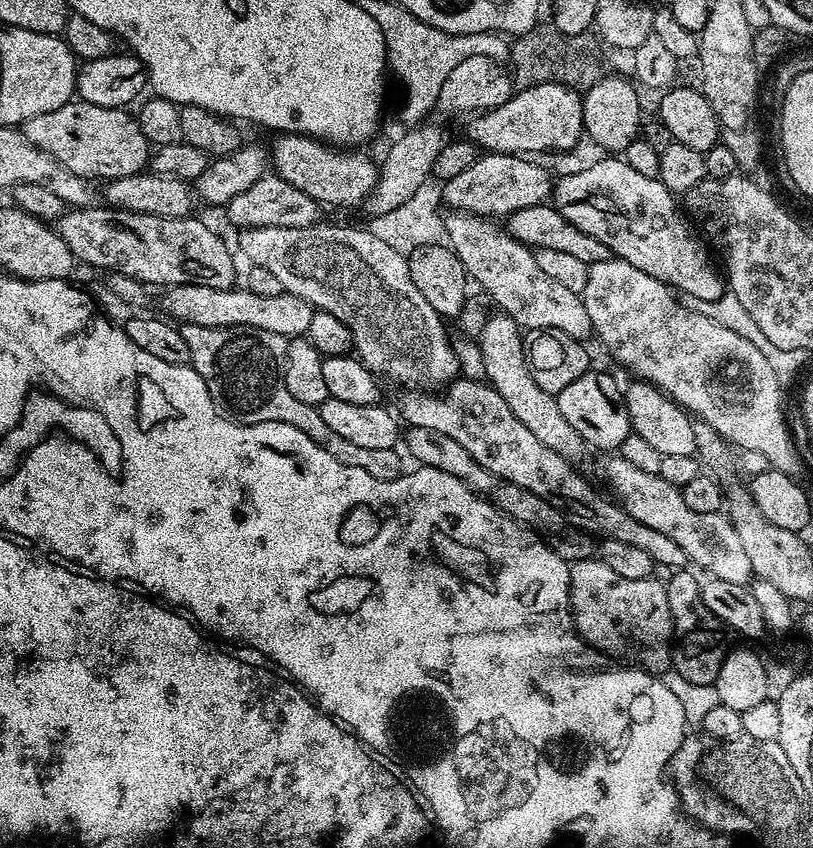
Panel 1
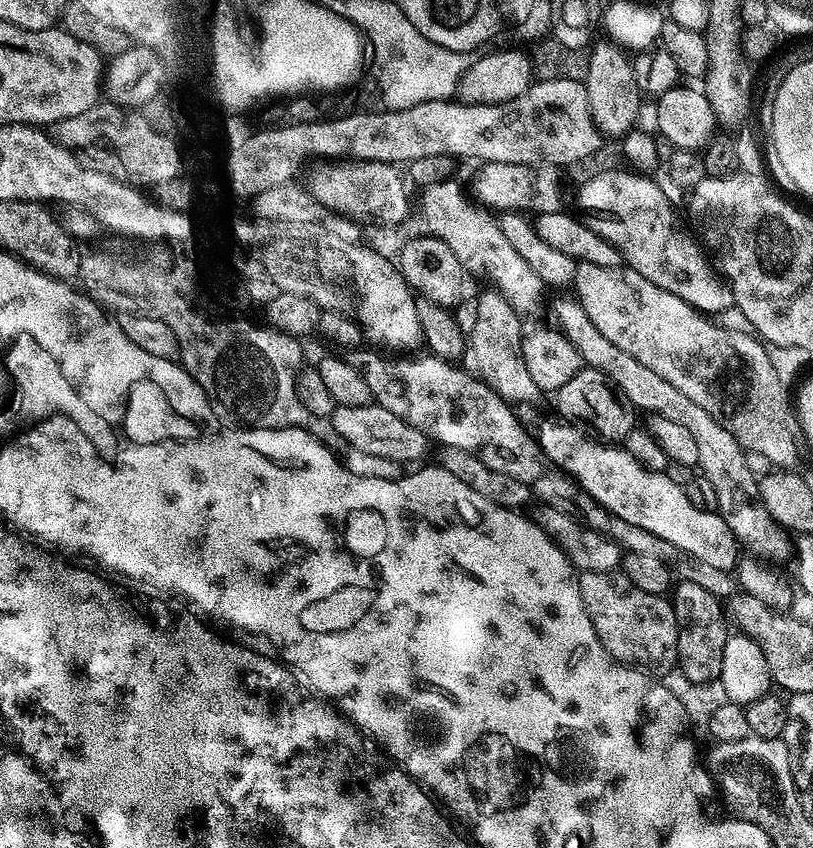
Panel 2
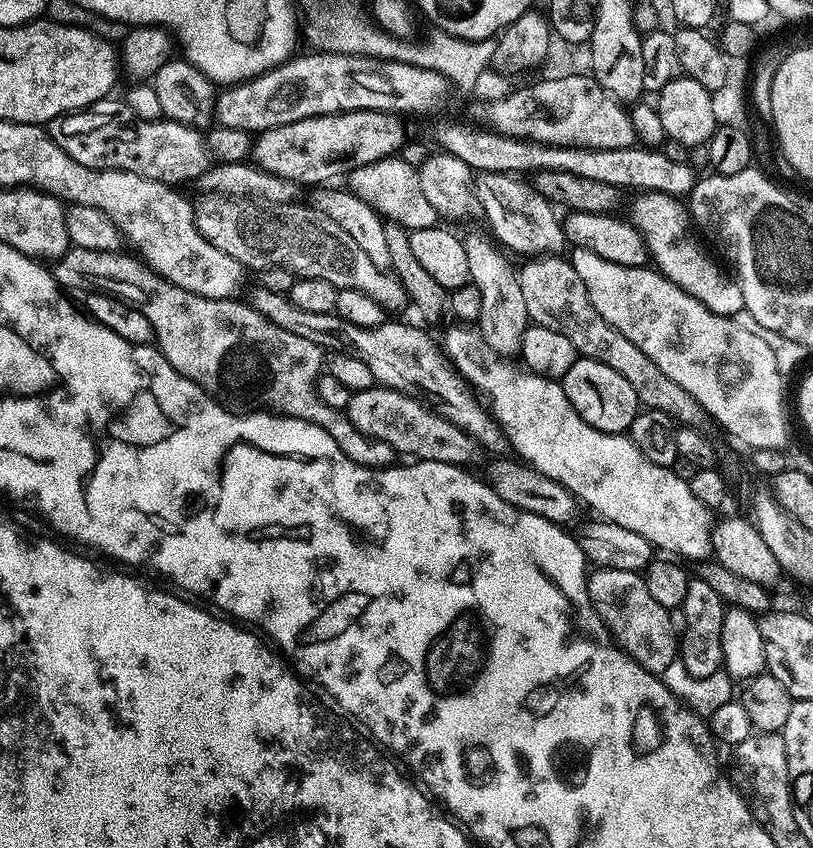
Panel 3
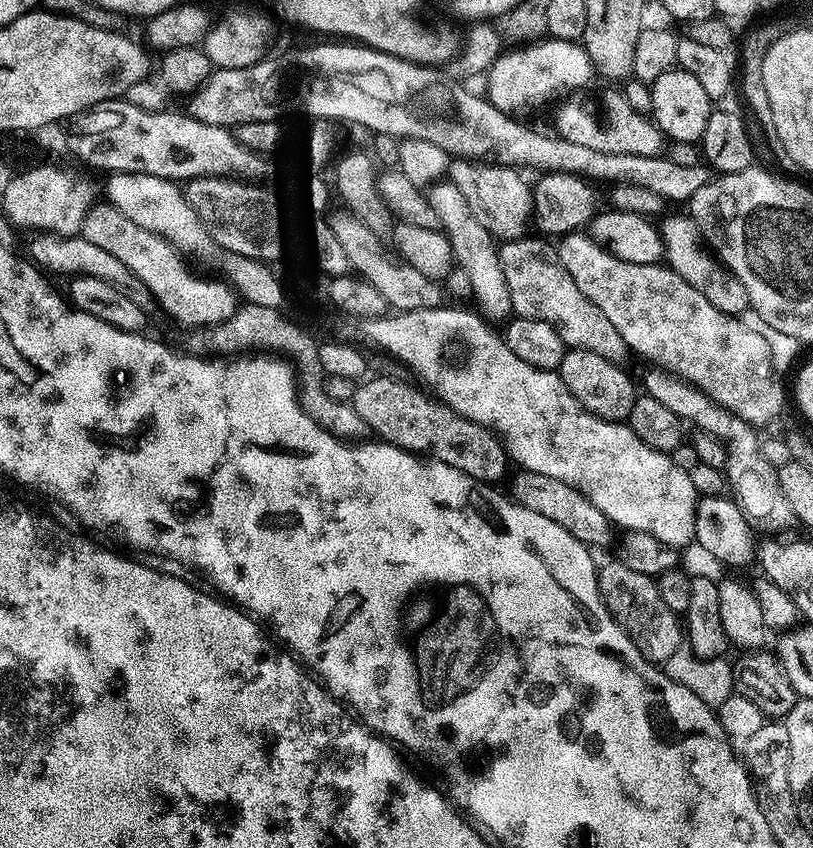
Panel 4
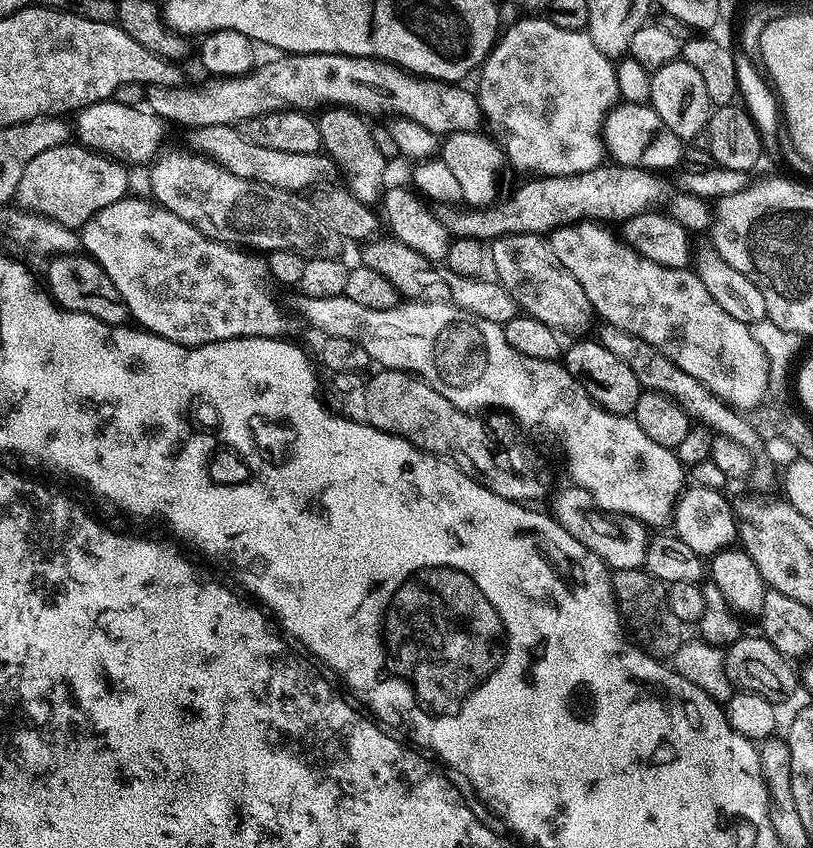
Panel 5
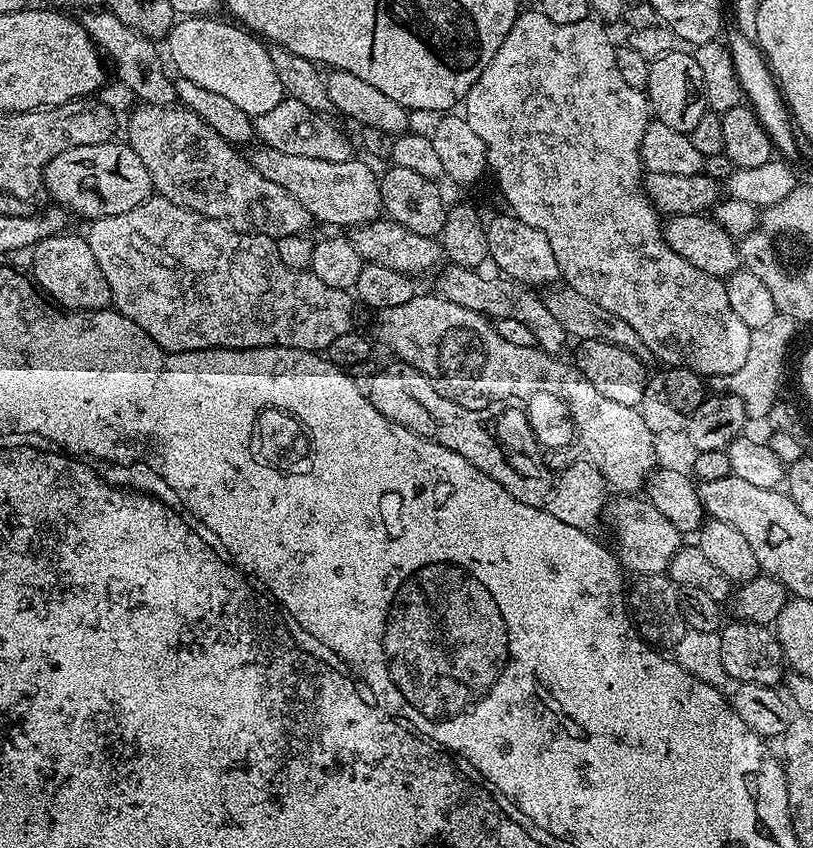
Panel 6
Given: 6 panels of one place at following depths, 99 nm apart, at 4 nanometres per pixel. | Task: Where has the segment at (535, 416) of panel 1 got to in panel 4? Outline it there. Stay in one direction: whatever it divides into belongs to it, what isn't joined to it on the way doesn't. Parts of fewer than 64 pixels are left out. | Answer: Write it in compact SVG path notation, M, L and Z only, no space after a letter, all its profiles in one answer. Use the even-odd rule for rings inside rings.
M441 178L427 185L426 195L434 214L438 214L442 220L442 231L450 242L455 263L468 270L468 284L480 303L479 311L507 317L512 312L510 290L506 286L506 274L502 274L498 244L492 233L486 230L486 226L482 226L482 222L478 222L470 210L470 202L466 202L462 190L458 190L458 186L454 186L451 180Z

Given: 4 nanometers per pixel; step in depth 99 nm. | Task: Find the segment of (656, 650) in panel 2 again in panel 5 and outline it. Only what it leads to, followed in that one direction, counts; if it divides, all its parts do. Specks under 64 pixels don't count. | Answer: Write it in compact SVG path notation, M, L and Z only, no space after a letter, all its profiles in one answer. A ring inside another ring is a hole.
M644 568L615 569L612 572L612 589L616 595L616 609L631 639L650 656L664 662L684 645L686 626L670 610L668 589L661 580L654 578Z

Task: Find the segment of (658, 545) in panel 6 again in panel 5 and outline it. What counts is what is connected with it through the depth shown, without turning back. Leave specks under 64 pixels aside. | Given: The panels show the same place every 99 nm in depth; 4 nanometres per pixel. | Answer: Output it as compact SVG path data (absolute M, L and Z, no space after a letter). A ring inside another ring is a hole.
M567 487L560 494L557 493L556 512L554 511L554 519L560 523L562 530L578 538L578 542L582 542L586 550L598 554L598 558L602 558L609 569L644 568L650 541L649 525L621 512L605 512L603 508L597 508L592 503L592 495L586 489Z

